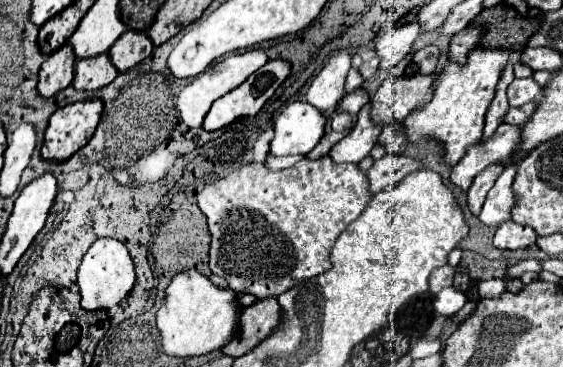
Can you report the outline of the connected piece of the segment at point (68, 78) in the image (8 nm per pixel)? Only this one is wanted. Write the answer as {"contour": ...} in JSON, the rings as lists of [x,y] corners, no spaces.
{"contour":[[[65,43],[63,49],[51,53],[39,71],[39,93],[43,97],[51,97],[57,91],[69,87],[73,81],[75,61],[77,57],[73,57],[73,49],[69,43]]]}

